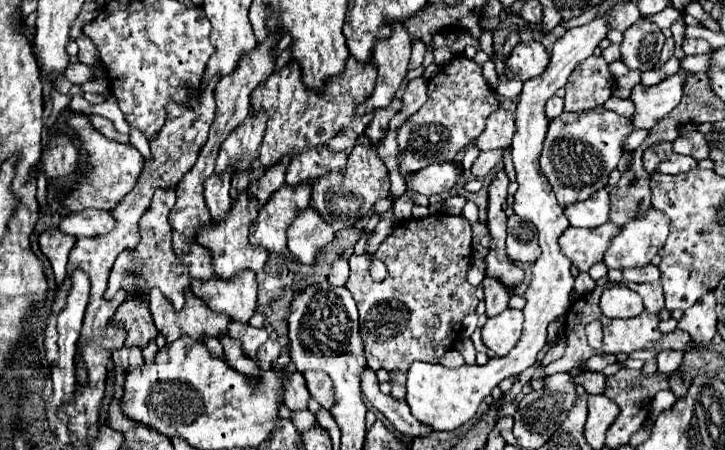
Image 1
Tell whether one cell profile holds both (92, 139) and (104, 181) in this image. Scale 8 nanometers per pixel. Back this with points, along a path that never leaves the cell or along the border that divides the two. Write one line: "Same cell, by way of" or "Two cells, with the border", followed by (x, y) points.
Same cell, by way of (105, 160)

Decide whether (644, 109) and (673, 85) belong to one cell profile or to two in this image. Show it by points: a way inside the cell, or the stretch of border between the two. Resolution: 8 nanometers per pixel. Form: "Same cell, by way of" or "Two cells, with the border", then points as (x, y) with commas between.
Same cell, by way of (661, 99)

